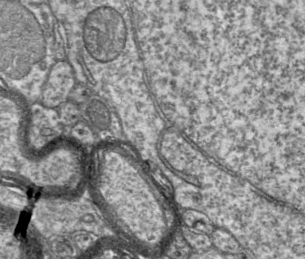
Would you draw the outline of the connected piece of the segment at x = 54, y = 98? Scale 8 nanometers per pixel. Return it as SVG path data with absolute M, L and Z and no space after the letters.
M67 59L56 61L43 87L40 103L48 108L58 108L70 100L76 83L73 68Z

